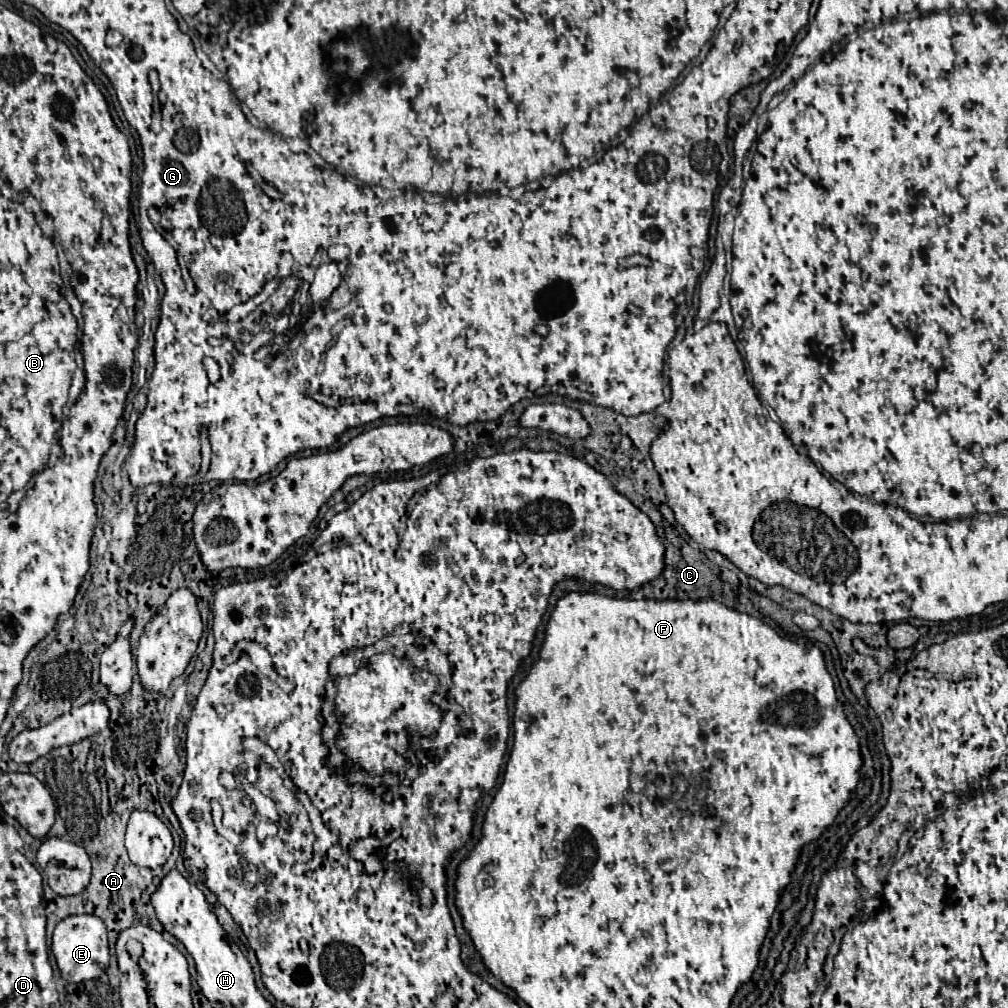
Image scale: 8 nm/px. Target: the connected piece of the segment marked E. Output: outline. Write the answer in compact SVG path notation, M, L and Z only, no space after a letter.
M83 914L83 916L67 916L61 920L53 932L53 944L51 950L57 958L57 966L61 970L61 976L67 982L85 982L85 980L97 980L109 966L109 938L107 938L107 926L99 916Z

